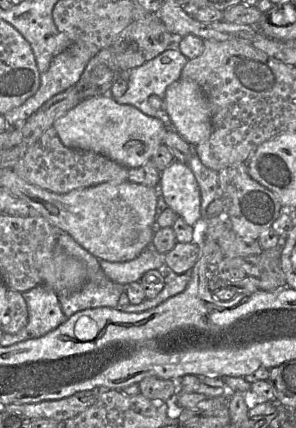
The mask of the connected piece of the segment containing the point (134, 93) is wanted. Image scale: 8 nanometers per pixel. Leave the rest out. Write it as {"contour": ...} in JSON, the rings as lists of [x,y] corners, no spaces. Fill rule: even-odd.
{"contour":[[[165,50],[154,59],[130,70],[128,89],[123,96],[114,98],[115,101],[132,105],[147,116],[161,120],[167,130],[175,131],[168,113],[163,108],[151,107],[148,99],[151,95],[157,95],[164,100],[167,87],[181,78],[188,60],[180,50]]]}

